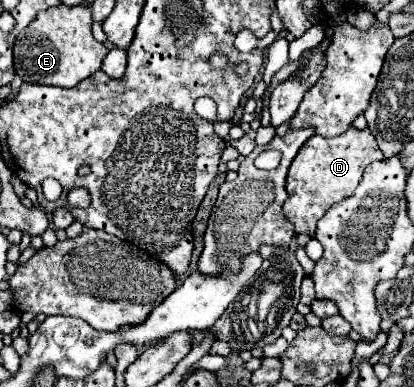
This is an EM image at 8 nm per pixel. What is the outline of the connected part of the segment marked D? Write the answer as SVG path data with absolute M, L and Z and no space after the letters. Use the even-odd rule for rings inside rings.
M351 128L337 138L323 138L317 134L311 136L291 162L287 174L289 198L283 204L283 214L293 224L295 234L315 236L317 222L327 214L329 208L355 194L363 170L377 160L385 160L385 156L369 130Z

